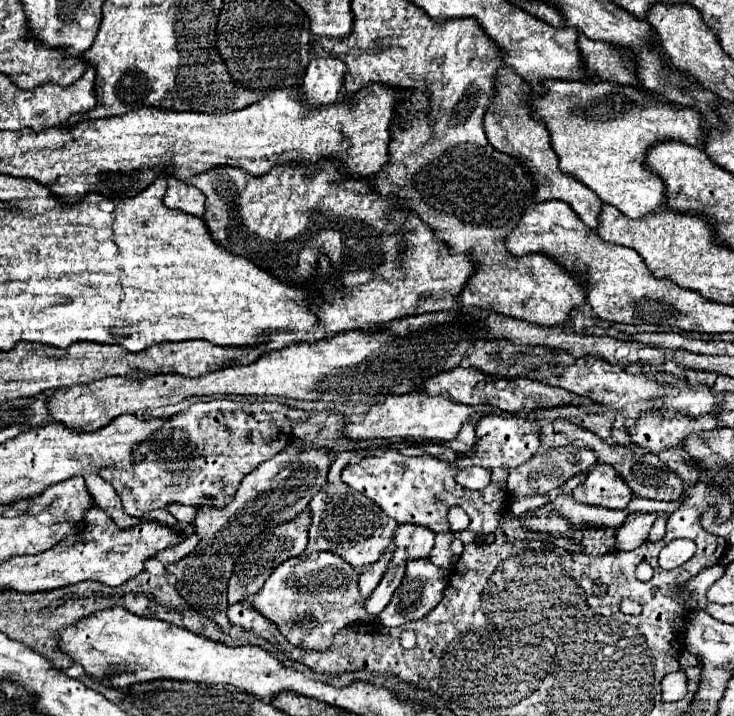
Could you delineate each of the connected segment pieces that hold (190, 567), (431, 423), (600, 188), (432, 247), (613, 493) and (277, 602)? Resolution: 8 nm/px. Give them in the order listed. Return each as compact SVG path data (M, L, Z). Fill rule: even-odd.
M292 438L286 444L286 450L280 450L274 458L262 462L258 470L252 470L246 478L242 478L240 488L224 508L202 508L194 520L194 530L200 536L200 544L180 562L166 566L166 570L176 576L176 588L186 602L228 632L230 622L226 616L226 586L232 574L234 558L238 558L250 538L256 538L262 530L270 530L270 526L278 526L278 522L290 522L290 518L296 518L308 506L312 496L326 484L330 464L330 448L306 446L300 438Z
M422 390L402 394L402 396L388 396L386 402L374 404L366 418L360 424L348 424L344 428L344 434L352 440L360 438L426 438L426 440L438 440L448 442L454 440L464 426L464 422L474 422L486 414L502 414L500 410L494 410L492 406L466 406L460 402L454 402L446 396L430 396Z
M546 80L546 96L532 102L534 114L548 126L560 168L598 194L606 204L616 206L628 218L642 218L654 212L672 212L666 204L666 186L658 174L644 164L648 150L658 142L678 140L704 148L704 120L688 108L678 108L650 92L614 82L570 82Z
M322 158L322 162L316 164L302 164L302 162L284 162L276 166L276 178L254 178L252 174L246 174L246 170L238 170L238 166L214 166L214 170L206 170L206 174L198 174L194 178L190 178L190 184L194 184L196 188L200 188L206 194L206 214L204 220L210 228L210 234L214 240L218 240L224 248L228 248L234 254L240 254L248 260L252 260L256 266L270 270L276 278L292 282L292 284L304 284L314 276L314 268L316 268L316 260L318 254L328 254L336 274L338 274L338 282L342 282L342 286L348 292L348 296L340 298L336 296L332 302L316 302L314 304L314 312L320 320L320 330L324 332L348 332L348 330L360 330L360 328L370 328L374 324L386 324L404 316L412 316L412 314L426 314L426 312L438 312L438 310L458 310L460 306L460 292L464 290L466 282L470 280L470 276L474 274L474 270L478 270L478 262L474 262L474 256L470 252L464 254L450 254L450 248L446 246L446 242L438 242L438 238L434 238L434 230L430 230L430 226L426 222L422 222L412 210L406 208L398 208L396 200L388 196L378 194L376 190L372 190L372 182L366 176L354 176L350 172L340 170L340 162L334 158ZM406 238L406 250L400 254L398 250L398 240ZM398 260L404 260L404 268L398 268Z
M598 464L572 492L572 498L576 502L586 502L588 506L626 508L632 498L632 490L622 478L618 478L618 474L610 466Z
M314 552L310 556L294 556L276 566L264 586L250 598L252 606L272 620L290 644L326 650L334 634L350 622L370 622L364 598L358 590L360 572L344 558L330 552Z

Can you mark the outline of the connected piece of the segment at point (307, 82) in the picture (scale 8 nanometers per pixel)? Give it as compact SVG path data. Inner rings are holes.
M320 56L314 58L308 68L306 76L302 80L302 98L310 102L310 106L318 108L328 102L336 102L344 98L342 82L344 82L346 66L332 58L332 56Z

